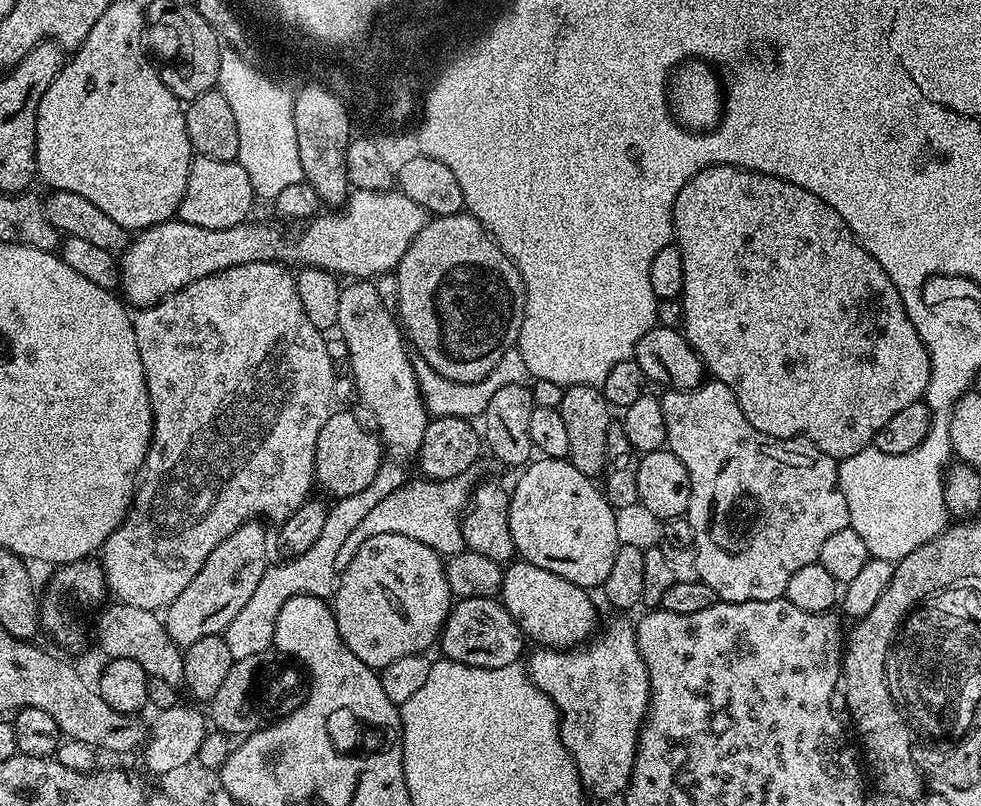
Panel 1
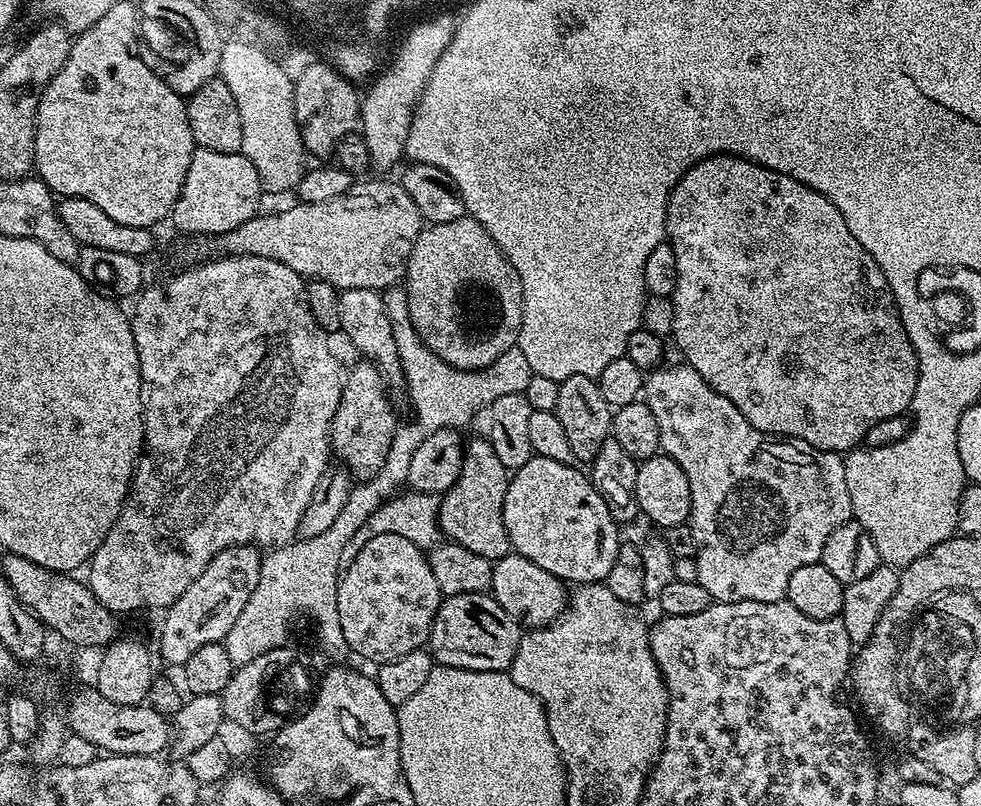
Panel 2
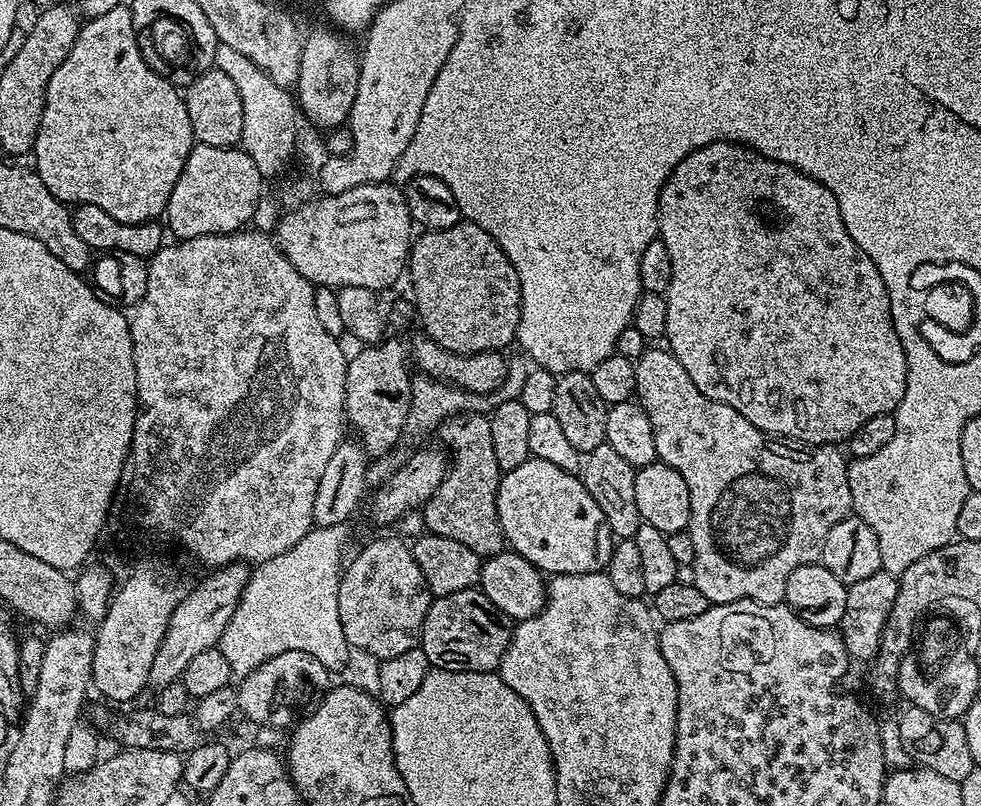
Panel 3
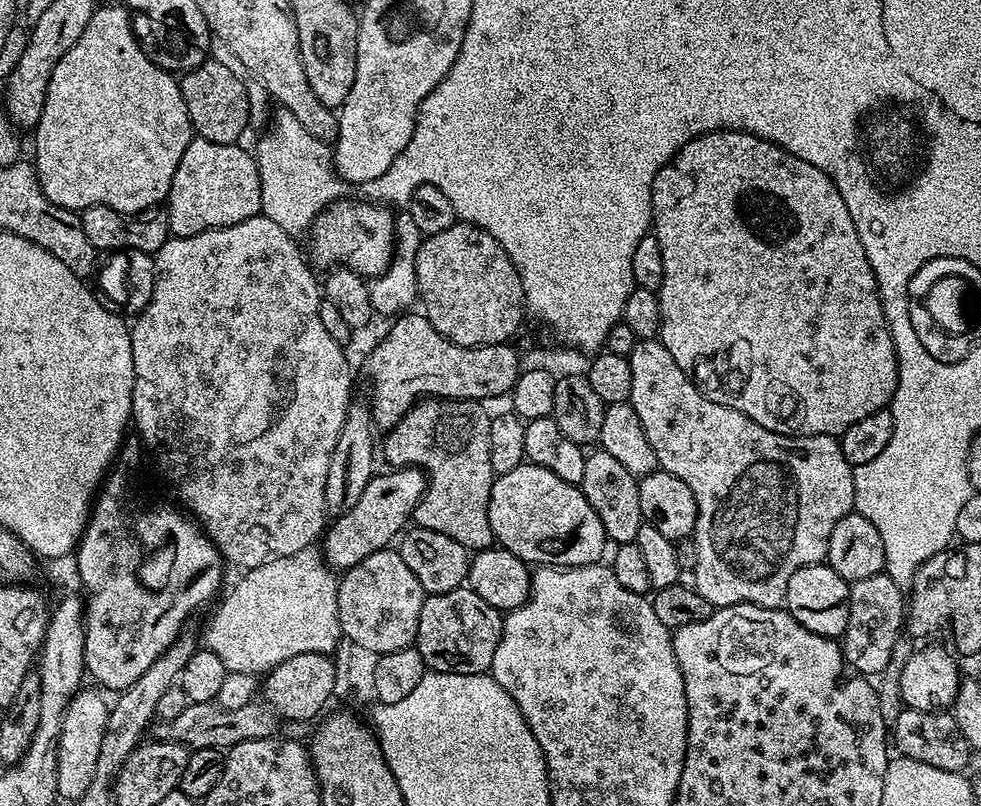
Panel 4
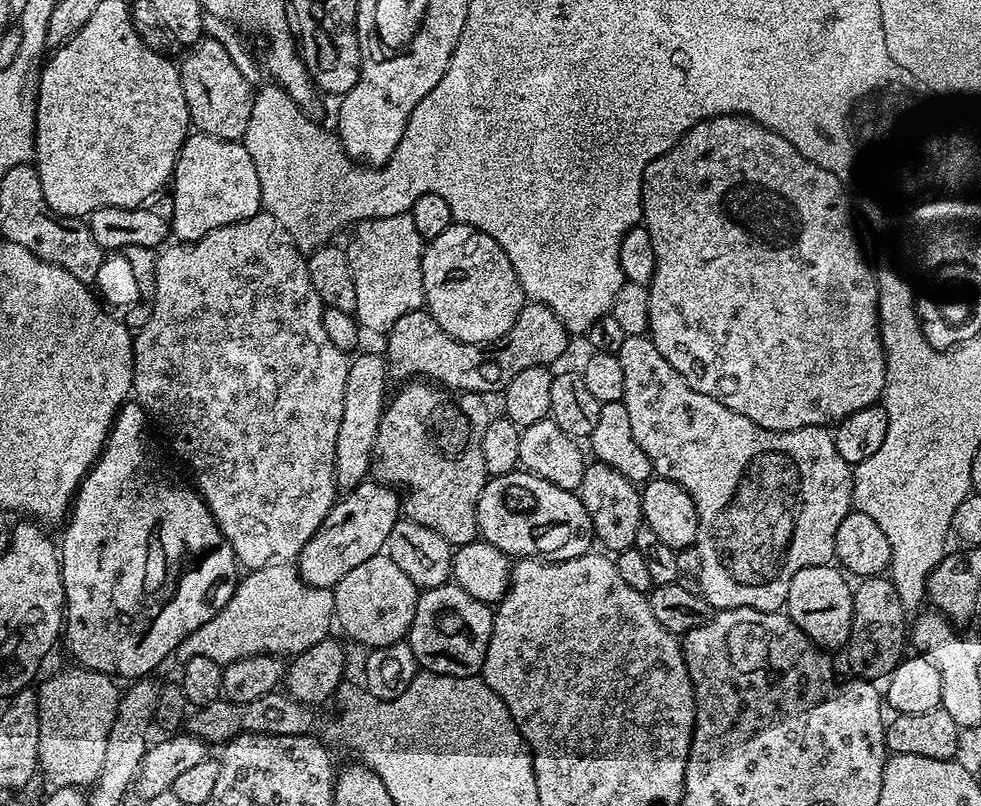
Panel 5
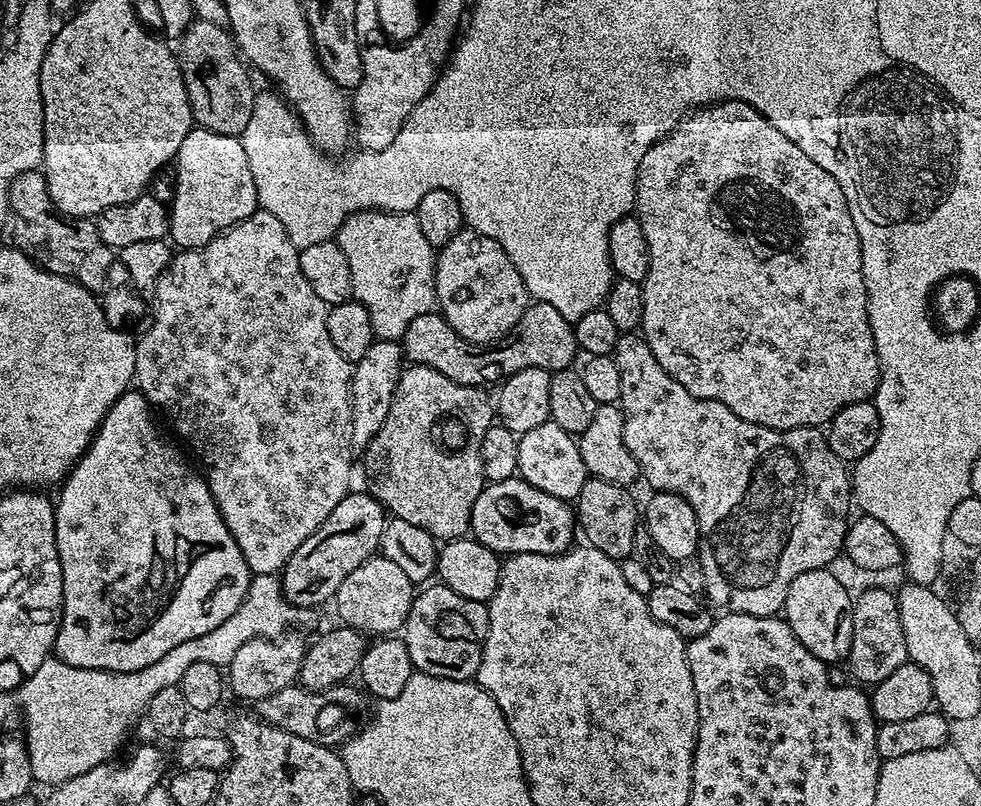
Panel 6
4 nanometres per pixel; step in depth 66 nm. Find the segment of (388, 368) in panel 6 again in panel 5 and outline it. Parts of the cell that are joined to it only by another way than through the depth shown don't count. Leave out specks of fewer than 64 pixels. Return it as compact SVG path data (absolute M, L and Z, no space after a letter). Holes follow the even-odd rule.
M361 351L348 365L346 394L342 402L342 422L338 426L338 442L334 454L336 487L341 493L351 492L369 479L372 466L372 447L378 438L378 426L386 407L390 373L383 355ZM361 355L361 356L360 356ZM360 356L360 357L359 357ZM388 392L388 393L387 393ZM385 395L385 396L384 396Z

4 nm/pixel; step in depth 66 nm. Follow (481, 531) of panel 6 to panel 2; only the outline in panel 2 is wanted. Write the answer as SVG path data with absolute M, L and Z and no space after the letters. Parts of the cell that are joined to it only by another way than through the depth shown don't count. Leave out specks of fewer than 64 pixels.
M534 454L526 466L511 473L504 499L504 521L515 555L530 558L534 566L542 566L542 570L572 586L607 581L622 543L620 532L616 529L619 528L618 521L612 517L610 505L602 498L602 494L598 494L591 479L585 473L583 476L578 469L571 464L554 462L554 458L542 458Z

